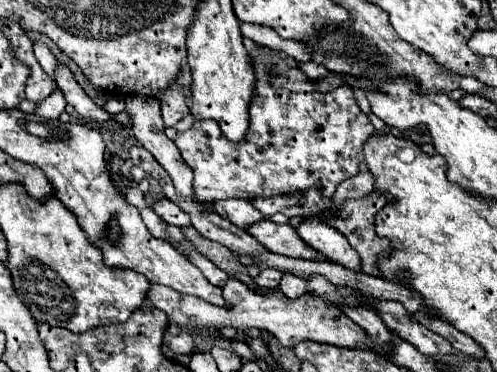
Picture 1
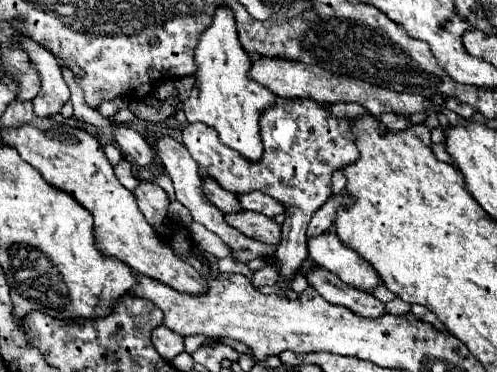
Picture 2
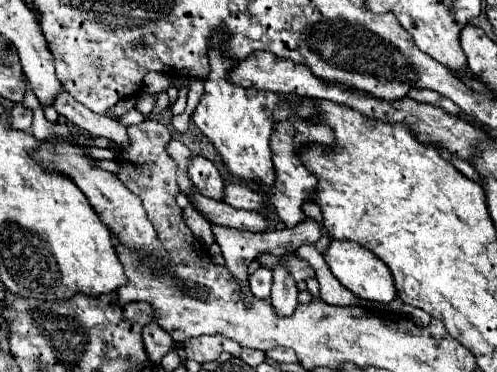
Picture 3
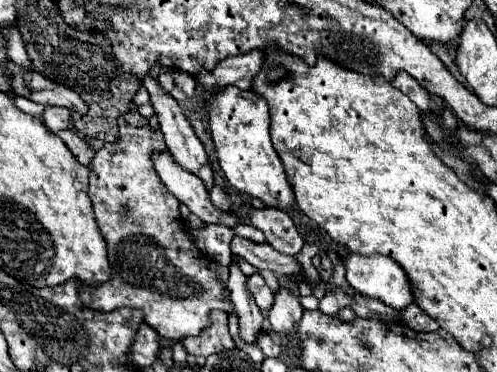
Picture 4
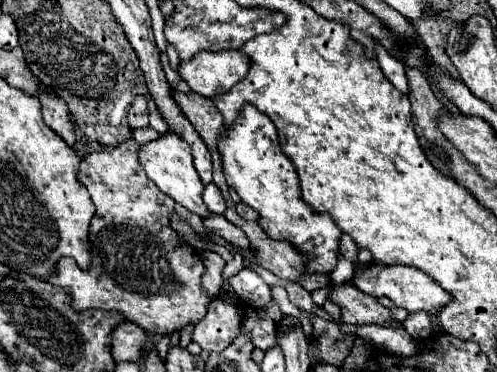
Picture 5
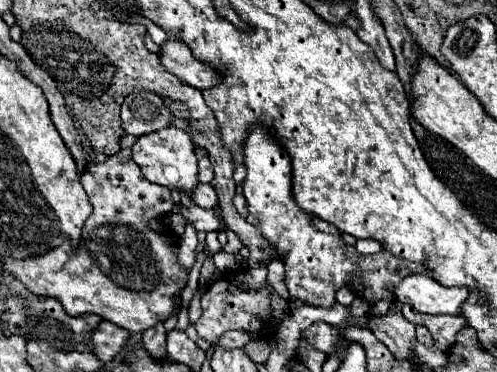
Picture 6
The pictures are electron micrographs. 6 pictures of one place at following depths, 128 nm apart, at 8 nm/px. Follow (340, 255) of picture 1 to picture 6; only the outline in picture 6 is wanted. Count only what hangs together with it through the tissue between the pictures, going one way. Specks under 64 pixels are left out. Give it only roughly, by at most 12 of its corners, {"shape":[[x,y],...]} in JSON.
{"shape":[[410,274],[392,294],[422,314],[460,314],[468,288]]}

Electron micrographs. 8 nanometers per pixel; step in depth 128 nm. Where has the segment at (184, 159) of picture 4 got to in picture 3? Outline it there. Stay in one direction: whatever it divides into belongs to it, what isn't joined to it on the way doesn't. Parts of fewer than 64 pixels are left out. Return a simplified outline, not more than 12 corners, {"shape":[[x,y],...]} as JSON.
{"shape":[[194,156],[190,180],[202,196],[222,200],[224,180],[210,160]]}

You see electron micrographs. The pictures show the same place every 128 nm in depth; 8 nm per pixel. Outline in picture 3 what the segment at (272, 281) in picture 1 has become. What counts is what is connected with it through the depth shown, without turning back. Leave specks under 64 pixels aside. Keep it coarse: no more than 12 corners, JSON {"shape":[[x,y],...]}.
{"shape":[[258,268],[250,276],[256,298],[268,298],[272,270]]}

